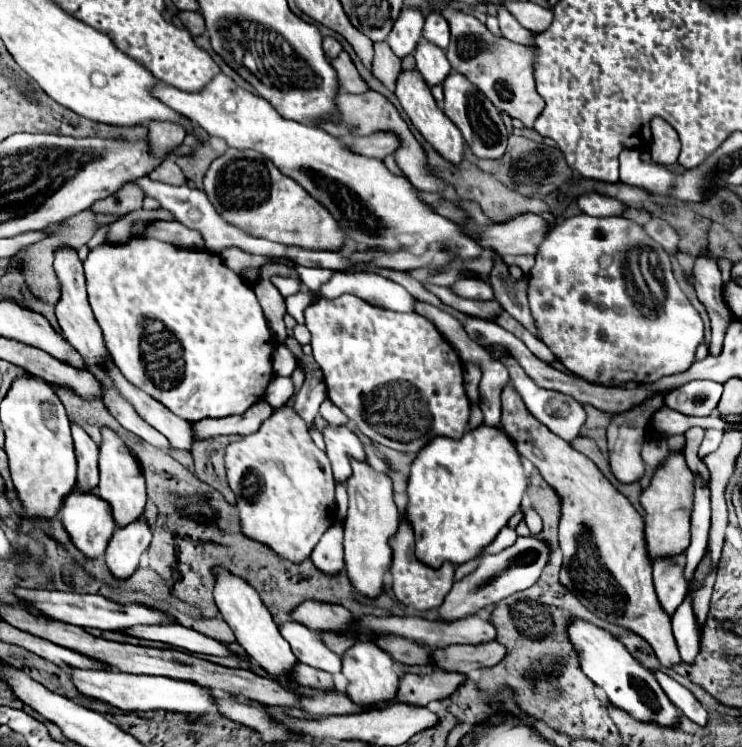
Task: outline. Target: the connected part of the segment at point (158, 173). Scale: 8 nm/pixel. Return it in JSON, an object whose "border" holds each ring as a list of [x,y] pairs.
{"border":[[[163,160],[151,174],[149,174],[151,180],[159,180],[159,182],[165,182],[165,184],[173,184],[173,186],[181,186],[185,184],[185,174],[181,172],[181,168],[171,160]]]}

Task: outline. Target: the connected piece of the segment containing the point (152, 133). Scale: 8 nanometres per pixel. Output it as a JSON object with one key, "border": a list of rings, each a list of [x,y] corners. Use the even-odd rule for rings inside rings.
{"border":[[[151,122],[147,144],[151,146],[151,154],[155,154],[155,158],[165,158],[171,150],[175,150],[175,146],[183,144],[185,136],[187,132],[177,124]]]}

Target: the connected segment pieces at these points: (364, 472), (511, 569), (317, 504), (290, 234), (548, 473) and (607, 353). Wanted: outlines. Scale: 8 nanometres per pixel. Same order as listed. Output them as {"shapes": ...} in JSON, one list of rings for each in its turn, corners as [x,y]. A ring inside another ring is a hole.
{"shapes":[[[[351,458],[353,474],[347,478],[349,510],[343,522],[345,526],[345,570],[357,592],[375,598],[385,580],[385,570],[391,564],[389,538],[399,524],[399,510],[393,502],[393,484],[385,472],[375,472],[369,462]]],[[[519,536],[513,546],[505,548],[499,554],[485,556],[475,572],[453,584],[451,592],[445,596],[445,602],[439,608],[441,620],[457,620],[477,614],[479,610],[533,586],[539,580],[543,568],[547,566],[547,560],[549,560],[549,542],[535,536]]],[[[293,406],[275,408],[255,434],[227,446],[227,480],[237,496],[241,530],[273,548],[281,558],[303,562],[335,520],[335,480],[329,458],[315,446]]],[[[227,148],[223,156],[213,160],[205,176],[205,194],[227,222],[255,238],[309,250],[339,250],[343,246],[345,234],[335,218],[255,150]]],[[[513,386],[503,388],[501,400],[503,430],[515,440],[519,454],[539,468],[547,484],[555,488],[561,498],[561,584],[573,590],[595,616],[625,626],[645,638],[663,666],[677,664],[681,658],[671,632],[671,616],[659,606],[651,580],[651,560],[647,554],[647,540],[643,538],[643,516],[619,488],[603,476],[591,458],[541,424],[527,410]]],[[[577,214],[567,218],[563,224],[555,226],[545,242],[539,246],[537,262],[529,272],[529,306],[539,328],[539,338],[549,346],[549,350],[559,358],[559,362],[585,378],[587,382],[597,382],[603,386],[619,386],[621,382],[655,382],[663,376],[685,372],[693,364],[693,354],[703,340],[703,320],[697,310],[689,304],[687,296],[681,292],[673,278],[669,254],[645,234],[643,226],[627,220],[623,216],[613,218],[593,218],[589,214]],[[631,246],[651,246],[659,254],[663,268],[665,296],[655,304],[637,304],[625,288],[623,264],[625,252]]]]}

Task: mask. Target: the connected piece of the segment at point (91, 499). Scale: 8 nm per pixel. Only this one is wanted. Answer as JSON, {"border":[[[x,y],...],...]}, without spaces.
{"border":[[[71,490],[71,494],[63,500],[63,508],[59,514],[63,526],[67,528],[75,546],[89,558],[97,558],[105,554],[107,542],[115,530],[115,518],[111,518],[111,506],[103,502],[97,494],[79,494],[79,490]]]}

